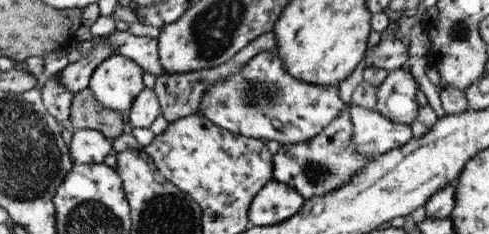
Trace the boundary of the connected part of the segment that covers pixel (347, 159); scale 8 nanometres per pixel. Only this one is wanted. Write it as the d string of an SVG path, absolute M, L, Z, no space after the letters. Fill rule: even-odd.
M344 105L336 118L332 119L319 135L304 142L280 145L274 156L272 179L293 188L304 200L313 196L322 196L332 192L340 185L346 184L366 163L367 156L356 154L350 142L352 126L350 126L349 108Z

